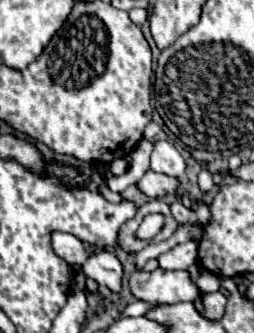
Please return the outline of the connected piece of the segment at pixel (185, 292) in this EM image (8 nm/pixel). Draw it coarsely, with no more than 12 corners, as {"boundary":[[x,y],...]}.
{"boundary":[[135,271],[129,291],[151,305],[193,303],[187,271]]}

